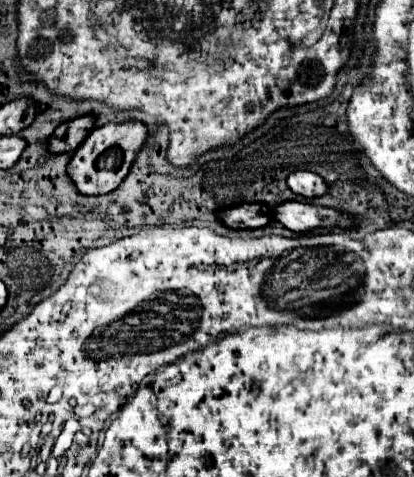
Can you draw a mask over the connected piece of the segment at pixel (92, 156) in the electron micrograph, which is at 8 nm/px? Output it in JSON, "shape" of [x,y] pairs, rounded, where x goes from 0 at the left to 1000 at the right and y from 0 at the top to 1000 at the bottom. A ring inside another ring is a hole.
{"shape":[[[297,256],[297,260],[258,260],[244,268],[229,268],[210,294],[171,323],[171,335],[162,344],[162,365],[171,382],[181,386],[191,407],[210,411],[239,411],[273,403],[297,373],[312,365],[312,352],[341,310],[341,302],[355,289],[355,268],[341,256]]]}

